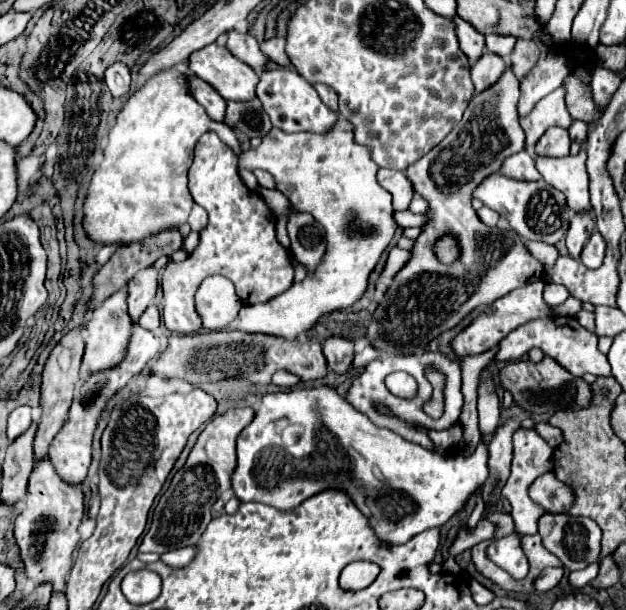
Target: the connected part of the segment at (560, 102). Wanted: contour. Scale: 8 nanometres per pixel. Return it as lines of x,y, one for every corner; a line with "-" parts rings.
555,89
547,97
543,97
535,109
527,115
521,117
521,127
525,131
527,139
527,151
533,151
533,145
539,141
539,137
549,129
549,127
563,127
569,129
571,125
571,115
565,105
565,95
561,89

